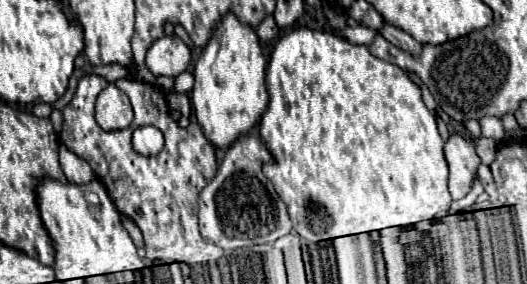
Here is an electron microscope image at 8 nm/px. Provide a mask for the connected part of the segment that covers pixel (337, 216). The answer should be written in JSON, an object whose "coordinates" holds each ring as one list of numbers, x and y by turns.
{"coordinates":[[296,28,284,34,274,46,268,72,266,72,266,88,270,94,270,104,260,120,260,136,268,146,268,150,274,154,274,162,264,164,264,174,274,184,276,194,286,204,294,230,302,238,306,238,308,242,322,242,324,238,330,240,330,238,348,236,348,234,374,232,374,230,384,230,388,226,410,226,422,220,436,220,440,214,450,214,452,196,448,192,448,164,444,160,444,150,442,150,444,140,438,134,434,116,428,112,428,108,422,102,420,88,406,76,402,68,372,56,368,46,354,46,332,32]]}

